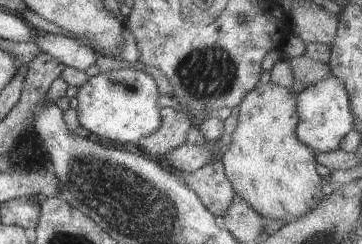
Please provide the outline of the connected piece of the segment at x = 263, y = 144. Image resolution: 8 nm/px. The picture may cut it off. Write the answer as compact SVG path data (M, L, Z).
M269 81L258 85L244 97L238 113L238 127L231 135L232 143L221 158L225 175L238 197L242 197L265 222L281 219L287 224L314 209L322 197L321 189L325 181L316 170L316 152L303 144L295 132L299 122L297 94L290 88Z

